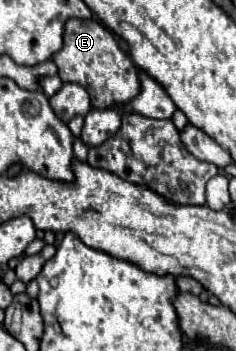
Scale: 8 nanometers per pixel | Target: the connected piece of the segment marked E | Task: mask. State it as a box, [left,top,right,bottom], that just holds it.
[51,19,141,109]

